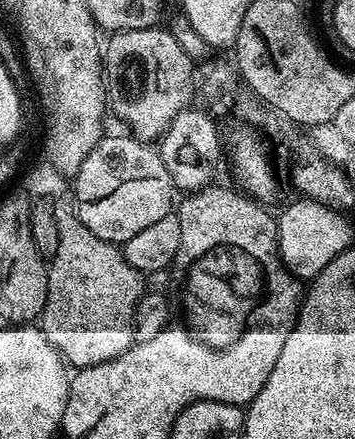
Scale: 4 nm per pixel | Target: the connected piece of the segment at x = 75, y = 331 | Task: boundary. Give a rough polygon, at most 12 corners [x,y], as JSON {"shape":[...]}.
{"shape":[[54,198],[41,328],[68,366],[135,341],[144,278]]}

